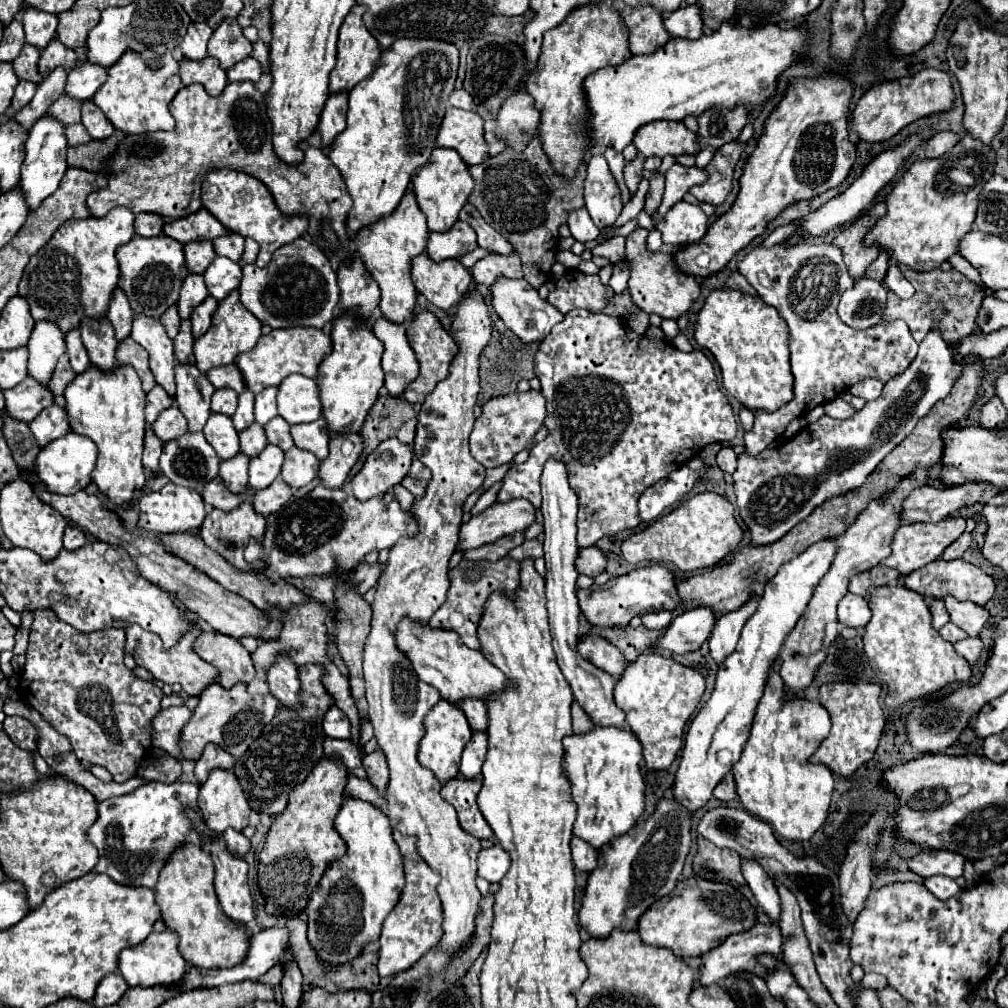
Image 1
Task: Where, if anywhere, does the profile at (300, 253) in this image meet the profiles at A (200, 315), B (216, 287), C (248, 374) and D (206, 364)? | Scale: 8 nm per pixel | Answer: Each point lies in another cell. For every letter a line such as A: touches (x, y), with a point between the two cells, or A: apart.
A: apart
B: touches (241, 278)
C: touches (298, 326)
D: touches (251, 313)

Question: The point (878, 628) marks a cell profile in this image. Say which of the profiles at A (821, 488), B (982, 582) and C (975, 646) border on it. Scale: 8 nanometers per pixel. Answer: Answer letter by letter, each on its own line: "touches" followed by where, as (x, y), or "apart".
A: apart
B: touches (916, 591)
C: touches (960, 656)

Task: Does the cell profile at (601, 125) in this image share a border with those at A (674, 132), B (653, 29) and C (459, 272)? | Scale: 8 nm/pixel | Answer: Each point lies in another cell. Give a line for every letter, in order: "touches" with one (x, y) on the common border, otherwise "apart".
A: touches (653, 121)
B: touches (654, 50)
C: apart

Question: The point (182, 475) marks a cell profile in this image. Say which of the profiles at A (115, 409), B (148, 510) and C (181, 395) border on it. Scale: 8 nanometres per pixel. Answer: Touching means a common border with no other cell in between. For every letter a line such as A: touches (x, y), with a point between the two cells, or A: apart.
A: touches (159, 458)
B: touches (185, 486)
C: touches (195, 431)

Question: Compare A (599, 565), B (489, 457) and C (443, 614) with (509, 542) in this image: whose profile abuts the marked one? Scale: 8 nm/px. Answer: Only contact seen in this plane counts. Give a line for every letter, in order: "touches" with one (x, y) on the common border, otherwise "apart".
A: apart
B: apart
C: touches (484, 560)

